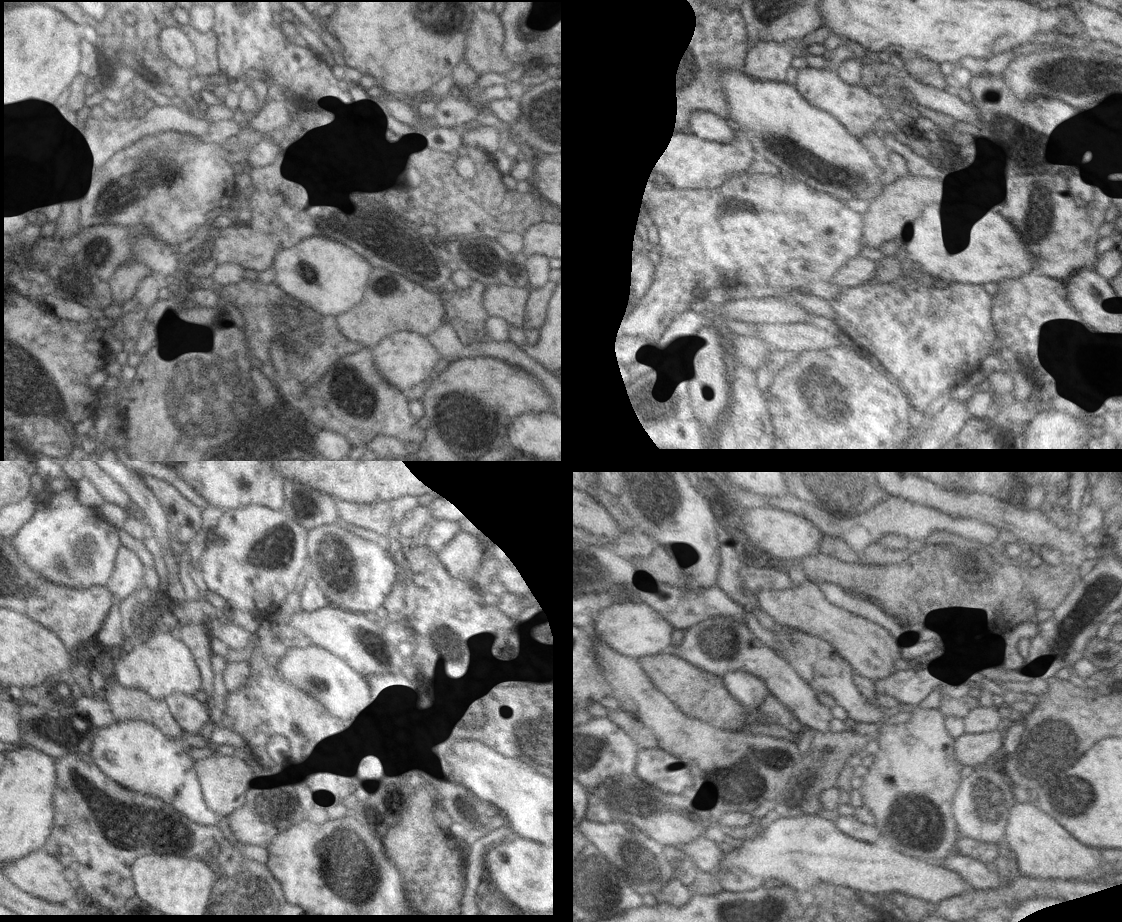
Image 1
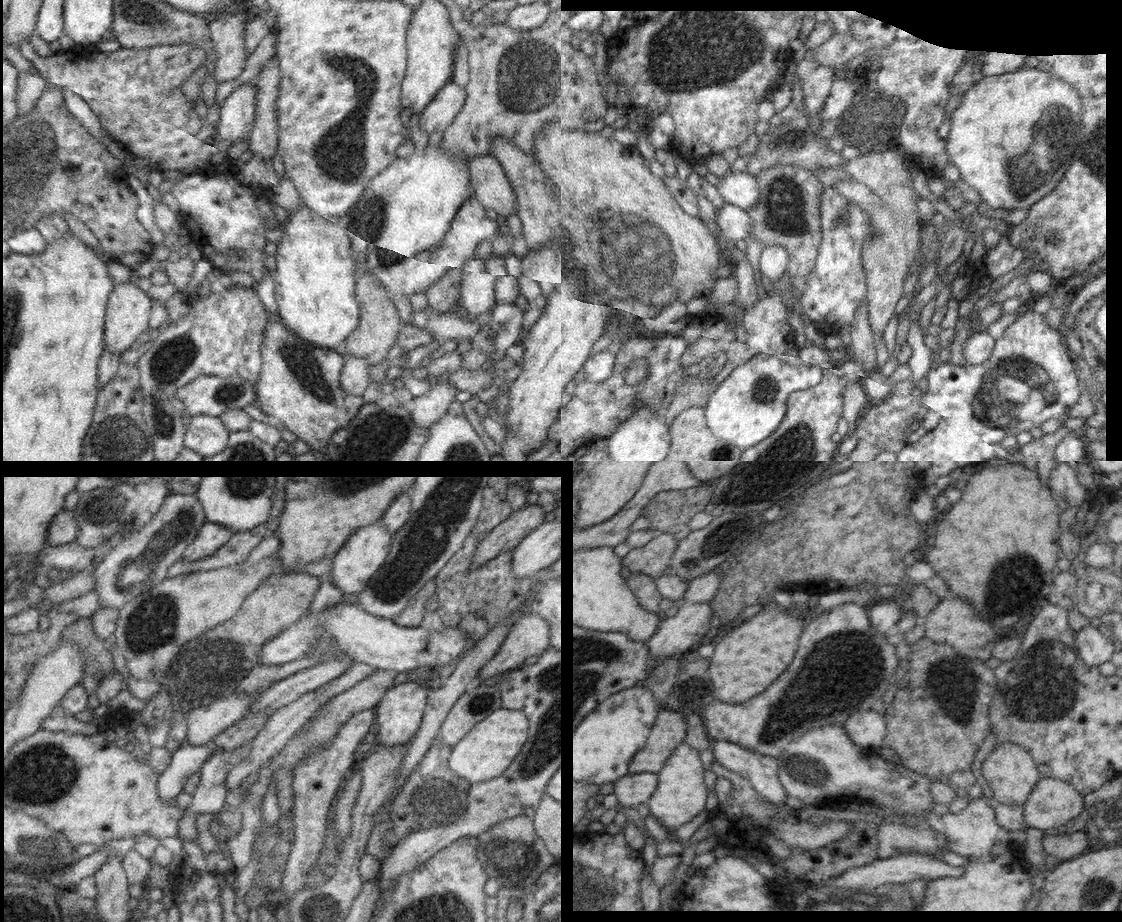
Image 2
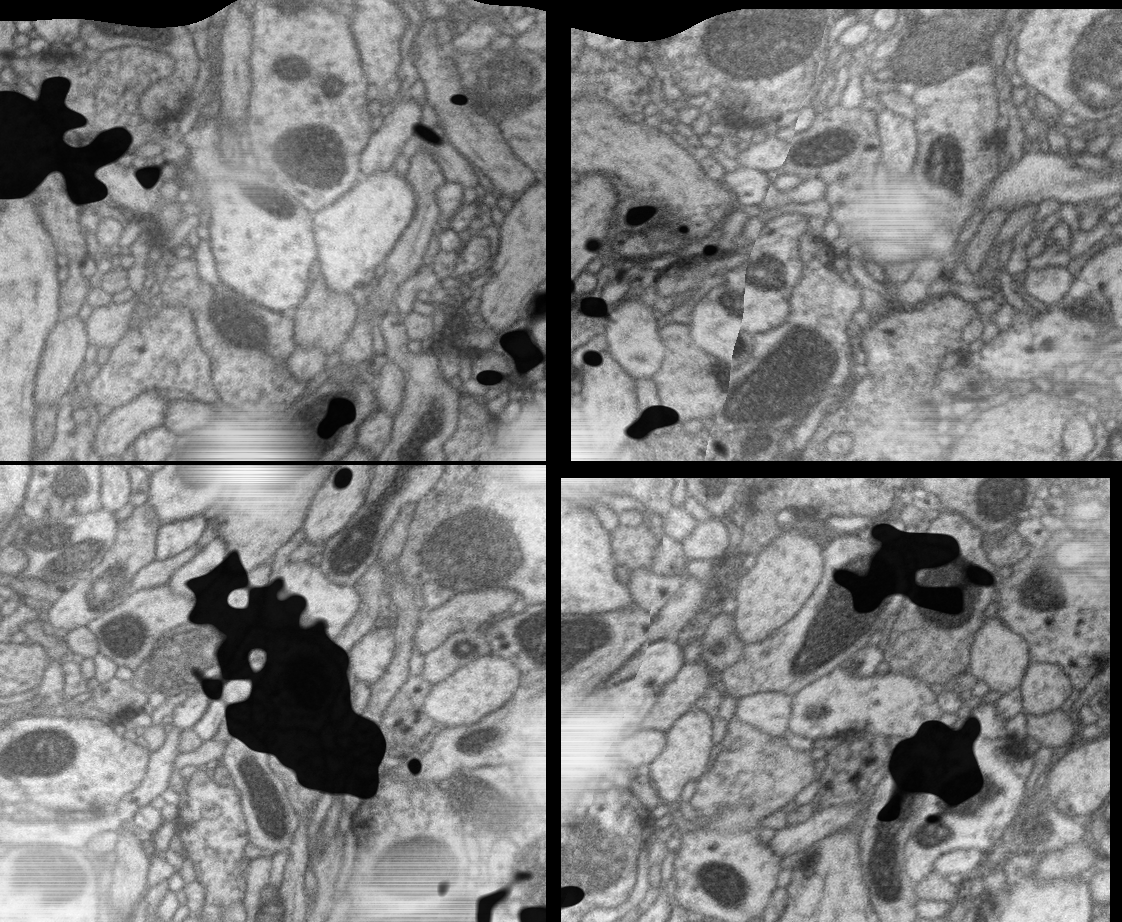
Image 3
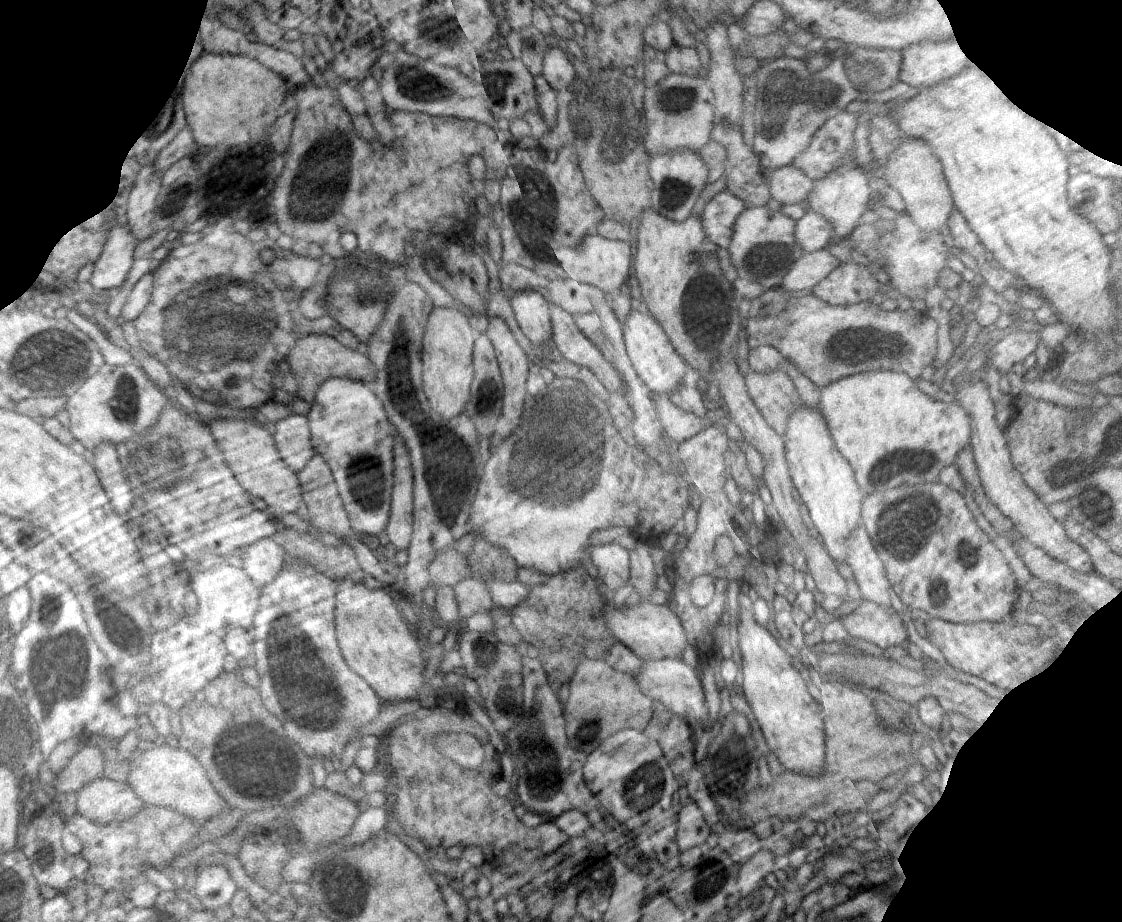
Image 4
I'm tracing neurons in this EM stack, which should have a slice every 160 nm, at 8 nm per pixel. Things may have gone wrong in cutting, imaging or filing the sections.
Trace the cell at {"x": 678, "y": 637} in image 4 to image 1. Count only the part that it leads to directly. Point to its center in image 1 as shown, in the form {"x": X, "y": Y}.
{"x": 473, "y": 402}

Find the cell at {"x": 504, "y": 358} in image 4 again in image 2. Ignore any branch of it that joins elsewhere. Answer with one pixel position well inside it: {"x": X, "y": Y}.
{"x": 529, "y": 636}

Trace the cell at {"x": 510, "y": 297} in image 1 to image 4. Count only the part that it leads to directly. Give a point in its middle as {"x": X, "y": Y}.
{"x": 485, "y": 559}

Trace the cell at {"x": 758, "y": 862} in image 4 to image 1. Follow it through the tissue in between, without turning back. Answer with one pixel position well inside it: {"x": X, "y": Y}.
{"x": 123, "y": 287}

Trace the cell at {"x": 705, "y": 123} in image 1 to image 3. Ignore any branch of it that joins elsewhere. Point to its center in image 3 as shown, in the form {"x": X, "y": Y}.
{"x": 379, "y": 155}

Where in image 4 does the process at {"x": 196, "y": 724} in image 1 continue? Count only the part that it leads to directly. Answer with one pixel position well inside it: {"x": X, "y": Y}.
{"x": 293, "y": 440}

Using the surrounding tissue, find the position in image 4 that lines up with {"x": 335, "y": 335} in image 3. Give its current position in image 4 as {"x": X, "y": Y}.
{"x": 772, "y": 410}

